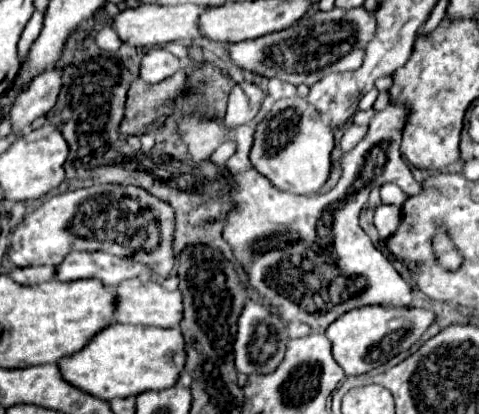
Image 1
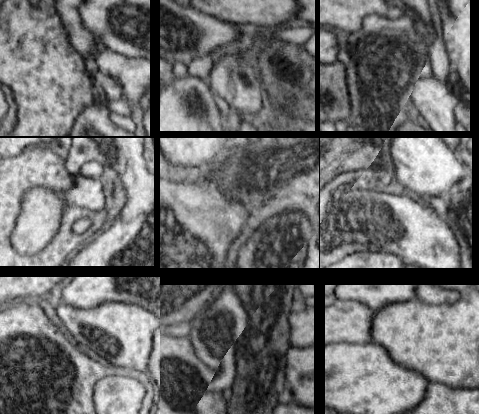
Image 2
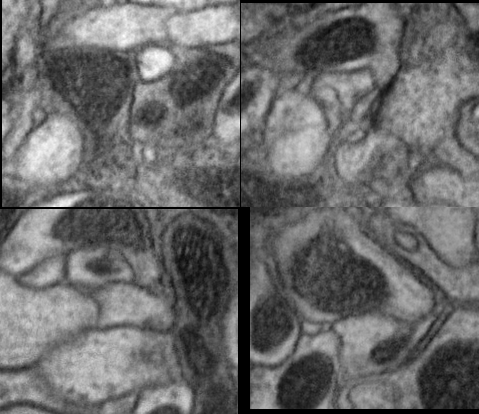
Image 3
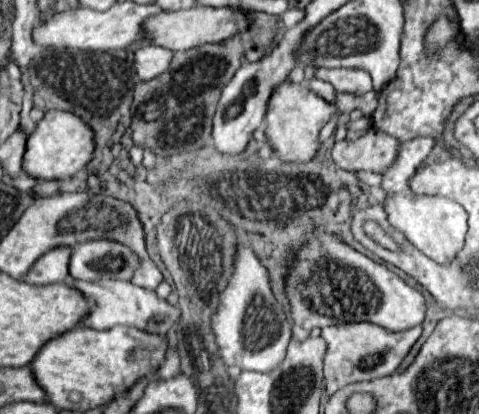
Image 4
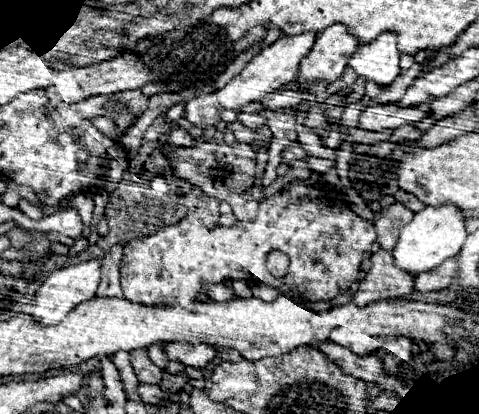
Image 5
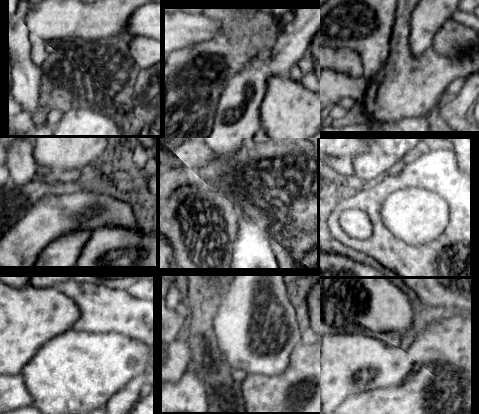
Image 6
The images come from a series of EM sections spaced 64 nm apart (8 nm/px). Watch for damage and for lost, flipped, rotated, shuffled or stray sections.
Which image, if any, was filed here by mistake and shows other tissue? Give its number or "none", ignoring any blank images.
5

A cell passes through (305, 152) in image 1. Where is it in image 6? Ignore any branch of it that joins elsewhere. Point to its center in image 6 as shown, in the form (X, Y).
(291, 115)

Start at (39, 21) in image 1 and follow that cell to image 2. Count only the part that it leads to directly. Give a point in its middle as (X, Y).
(439, 63)

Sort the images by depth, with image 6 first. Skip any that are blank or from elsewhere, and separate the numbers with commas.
6, 4, 3, 2, 1

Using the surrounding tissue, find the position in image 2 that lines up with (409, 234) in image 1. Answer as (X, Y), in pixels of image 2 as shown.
(70, 213)

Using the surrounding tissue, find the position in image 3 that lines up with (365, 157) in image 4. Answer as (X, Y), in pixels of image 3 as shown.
(366, 159)

